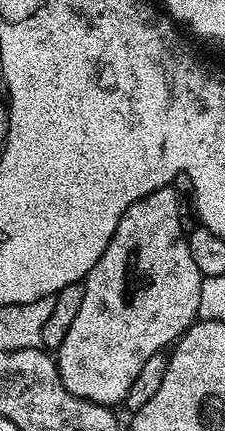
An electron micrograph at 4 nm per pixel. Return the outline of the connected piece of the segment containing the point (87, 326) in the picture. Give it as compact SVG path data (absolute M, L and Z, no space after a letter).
M171 186L158 189L134 201L134 205L122 213L122 221L118 221L118 229L114 229L106 253L98 257L94 269L82 280L84 296L78 317L74 317L66 341L58 348L58 366L66 389L103 407L123 404L142 365L146 365L150 357L171 348L197 322L200 313L202 276L198 265L194 265L194 257L190 257L186 227L180 224L180 203L172 190Z

